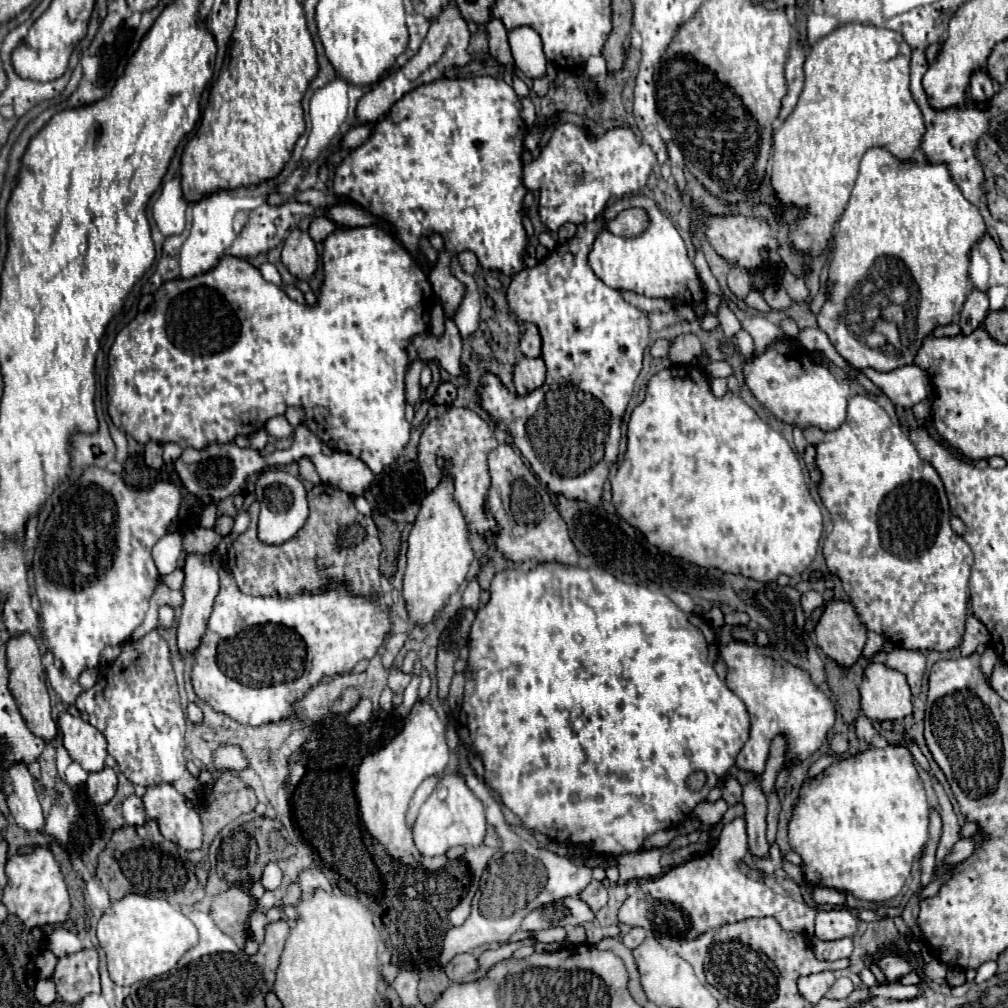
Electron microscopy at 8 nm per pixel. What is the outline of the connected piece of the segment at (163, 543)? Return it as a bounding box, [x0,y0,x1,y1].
[152,532,183,576]

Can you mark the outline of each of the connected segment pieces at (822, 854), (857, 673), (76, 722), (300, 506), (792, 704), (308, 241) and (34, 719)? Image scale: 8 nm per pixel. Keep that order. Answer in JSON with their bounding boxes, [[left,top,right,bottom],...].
[[788,716,930,902],[826,658,870,722],[58,712,108,772],[256,468,308,546],[720,642,836,774],[282,230,318,280],[8,634,58,742]]

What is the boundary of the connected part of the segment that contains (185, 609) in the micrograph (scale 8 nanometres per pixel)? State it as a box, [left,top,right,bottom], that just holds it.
[176,554,218,656]

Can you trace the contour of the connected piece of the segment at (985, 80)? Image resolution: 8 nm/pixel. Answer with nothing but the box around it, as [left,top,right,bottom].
[970,68,994,104]

